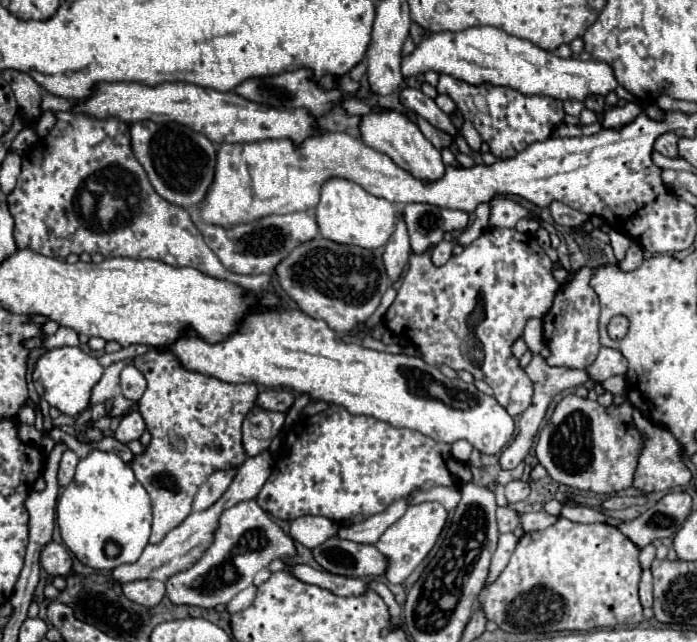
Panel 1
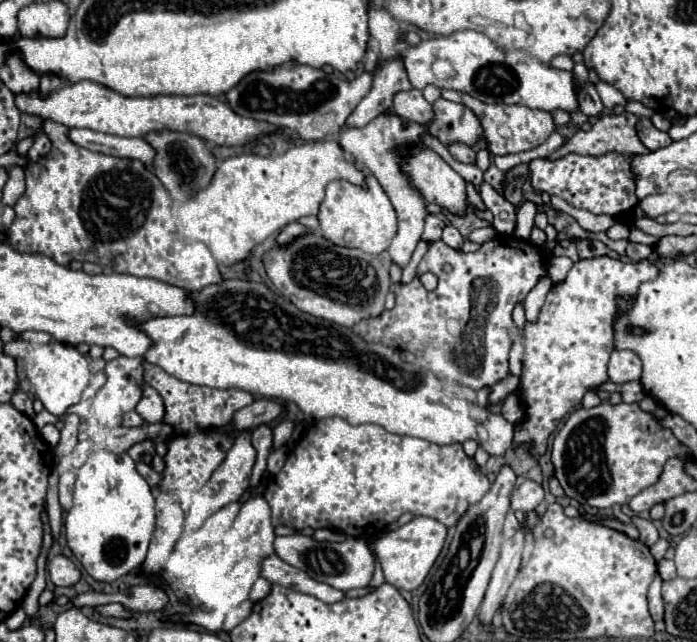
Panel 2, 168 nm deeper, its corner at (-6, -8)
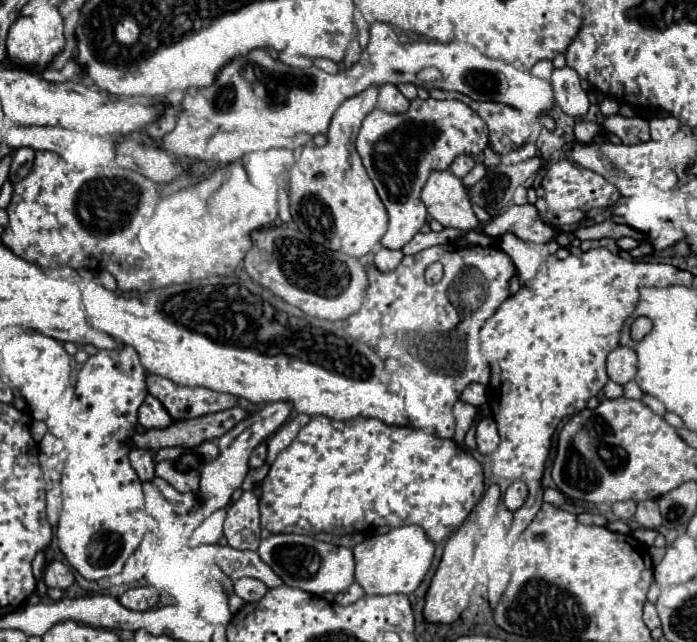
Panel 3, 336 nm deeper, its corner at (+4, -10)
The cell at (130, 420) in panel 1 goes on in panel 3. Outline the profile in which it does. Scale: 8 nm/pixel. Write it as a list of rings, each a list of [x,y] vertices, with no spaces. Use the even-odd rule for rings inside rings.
[[[133,448],[129,452],[129,462],[133,466],[133,470],[137,472],[137,476],[145,482],[145,480],[153,480],[155,478],[155,462],[153,462],[153,454],[149,450],[143,448]]]

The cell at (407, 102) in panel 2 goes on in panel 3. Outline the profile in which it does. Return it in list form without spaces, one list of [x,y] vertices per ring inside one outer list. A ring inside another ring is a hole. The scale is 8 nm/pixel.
[[[383,84],[379,88],[379,104],[377,106],[389,114],[403,114],[409,108],[409,100],[397,90],[397,86]]]

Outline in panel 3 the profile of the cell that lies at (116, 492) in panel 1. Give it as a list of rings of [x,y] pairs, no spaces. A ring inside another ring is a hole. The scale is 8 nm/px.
[[[123,346],[121,350],[99,350],[95,356],[91,356],[87,362],[85,362],[85,366],[79,370],[79,374],[77,374],[77,386],[75,386],[75,395],[72,401],[66,401],[66,396],[62,396],[59,400],[55,400],[53,404],[51,404],[51,408],[48,410],[48,417],[45,423],[47,424],[47,433],[43,437],[39,446],[39,466],[43,471],[43,479],[46,482],[46,513],[47,513],[47,490],[49,488],[53,488],[53,485],[61,485],[61,505],[63,505],[63,510],[61,510],[61,516],[59,516],[59,524],[57,524],[57,542],[59,542],[59,548],[61,548],[61,552],[65,554],[65,558],[69,560],[69,564],[83,576],[83,578],[87,578],[87,580],[101,580],[101,578],[105,578],[105,576],[113,576],[113,574],[119,574],[121,570],[123,570],[123,566],[125,566],[125,560],[135,552],[135,548],[141,544],[141,540],[143,540],[143,534],[147,532],[147,528],[151,526],[151,522],[149,522],[149,514],[145,512],[145,498],[143,498],[143,490],[141,490],[141,480],[137,478],[137,474],[135,474],[135,470],[131,468],[131,464],[129,464],[129,458],[127,458],[127,454],[129,454],[129,450],[131,450],[131,446],[129,446],[129,438],[133,436],[133,432],[145,432],[145,428],[141,427],[140,424],[137,423],[137,410],[139,410],[139,406],[143,404],[143,400],[145,400],[145,396],[147,396],[147,386],[145,386],[145,374],[147,374],[147,370],[141,366],[141,362],[139,362],[139,354],[135,352],[135,348],[131,348],[131,346]],[[136,424],[136,425],[135,425]],[[100,432],[100,433],[99,433]],[[113,432],[117,432],[117,436],[113,438],[110,436]],[[97,544],[105,544],[105,548],[103,548],[103,554],[101,554],[101,558],[99,558],[99,562],[91,562],[91,550],[97,546]]]

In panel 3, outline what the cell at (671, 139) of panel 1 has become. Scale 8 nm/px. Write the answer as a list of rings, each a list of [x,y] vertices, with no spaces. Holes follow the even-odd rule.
[[[609,116],[603,120],[603,128],[621,138],[623,144],[641,144],[649,142],[649,122],[643,118],[623,118],[623,116]]]

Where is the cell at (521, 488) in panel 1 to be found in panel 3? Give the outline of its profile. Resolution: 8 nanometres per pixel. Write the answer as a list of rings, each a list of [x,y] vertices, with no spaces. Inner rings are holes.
[[[517,480],[517,482],[513,482],[513,484],[505,490],[505,494],[503,494],[503,506],[505,506],[507,510],[515,512],[517,508],[523,506],[525,498],[527,498],[527,484],[525,484],[523,480]]]

